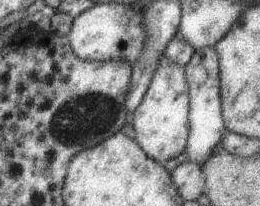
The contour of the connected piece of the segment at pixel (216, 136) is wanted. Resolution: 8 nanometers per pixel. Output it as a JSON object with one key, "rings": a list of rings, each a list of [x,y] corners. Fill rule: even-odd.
{"rings":[[[205,46],[194,50],[189,62],[185,65],[189,100],[189,136],[181,157],[197,164],[200,164],[203,158],[207,158],[213,150],[219,149],[220,140],[225,131],[220,113],[218,60],[215,48]]]}

